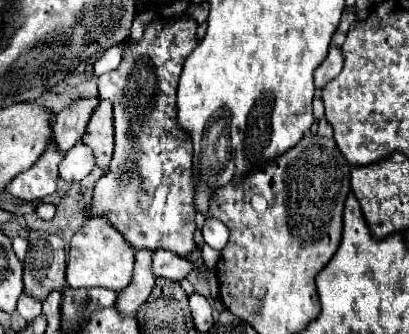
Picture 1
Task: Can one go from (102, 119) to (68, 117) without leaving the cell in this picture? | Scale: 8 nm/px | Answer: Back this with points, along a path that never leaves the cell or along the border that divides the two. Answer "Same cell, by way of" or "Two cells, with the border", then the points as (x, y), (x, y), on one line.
Two cells, with the border (81, 142), (86, 127), (88, 126), (88, 123), (90, 122), (90, 119), (92, 118), (94, 111), (98, 108), (98, 105), (101, 103), (102, 99)

